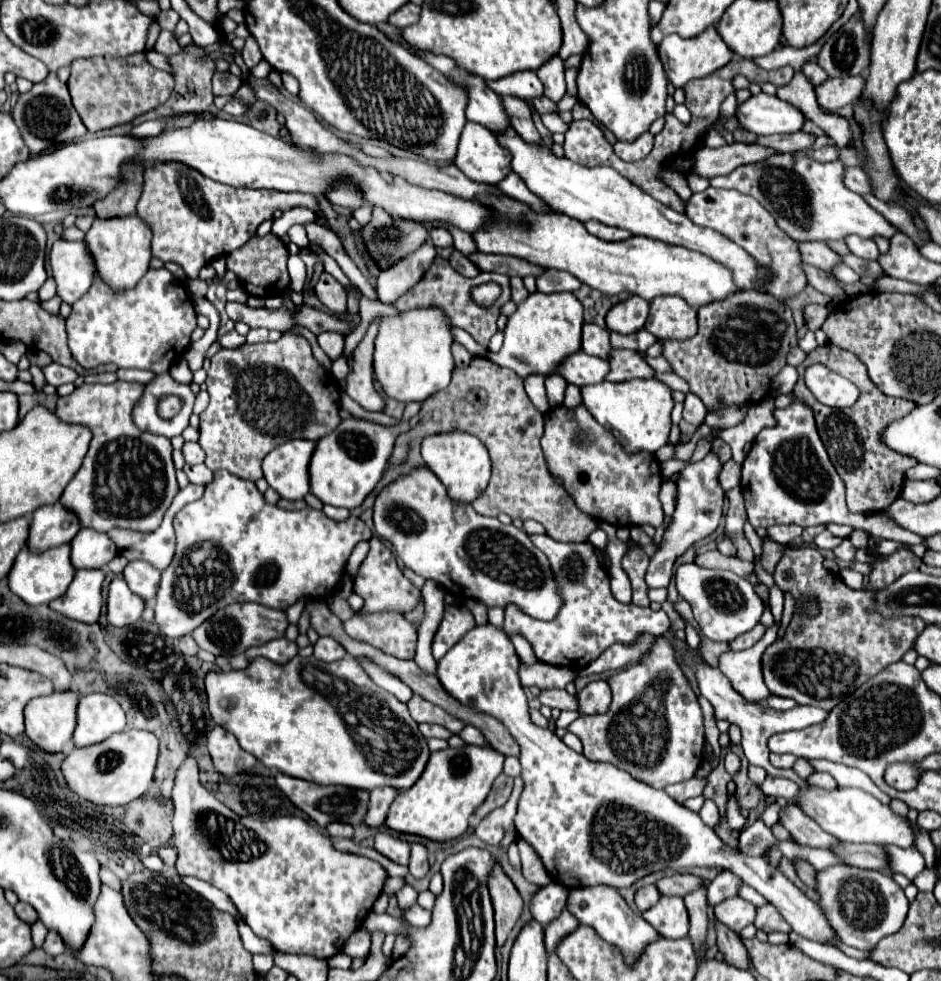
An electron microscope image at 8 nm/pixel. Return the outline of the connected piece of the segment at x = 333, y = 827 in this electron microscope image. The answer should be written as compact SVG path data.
M336 822L336 824L328 824L328 834L332 838L352 838L354 836L354 828L350 824Z

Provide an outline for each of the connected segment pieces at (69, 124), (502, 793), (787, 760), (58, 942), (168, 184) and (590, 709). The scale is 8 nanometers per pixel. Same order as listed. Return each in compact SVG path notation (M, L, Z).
M48 74L46 80L34 84L34 88L26 94L18 96L16 106L12 108L12 116L22 130L22 136L34 156L40 156L40 152L46 152L52 146L58 146L66 140L80 138L86 134L86 126L82 124L78 112L74 110L66 84L56 78L56 74Z
M500 774L496 780L494 780L494 786L486 798L486 802L476 810L476 816L478 818L484 818L488 812L492 812L494 808L506 804L506 800L510 798L510 792L512 792L512 778L506 776L506 774Z
M770 754L770 764L776 768L792 768L796 762L796 756L792 754Z
M48 932L48 936L46 936L46 942L44 942L44 952L46 954L50 954L50 956L60 956L66 948L64 948L64 942L62 942L62 938L56 934L56 932Z
M156 162L144 170L144 192L136 212L152 226L152 256L162 262L176 262L186 270L188 278L198 278L198 272L214 260L214 256L224 256L240 248L276 210L286 212L296 206L310 208L316 216L324 216L318 200L310 194L248 188L234 190L232 186L208 180L186 164Z
M606 680L588 682L584 692L578 692L580 700L580 714L602 714L608 710L612 698L612 690L608 688Z

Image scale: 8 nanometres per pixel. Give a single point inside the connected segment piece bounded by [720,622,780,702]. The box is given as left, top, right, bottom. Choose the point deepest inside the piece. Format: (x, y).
(743, 670)

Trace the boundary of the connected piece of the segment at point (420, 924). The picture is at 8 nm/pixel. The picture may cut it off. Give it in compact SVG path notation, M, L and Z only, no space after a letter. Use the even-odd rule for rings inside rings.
M418 904L412 906L408 912L406 912L406 920L414 926L414 928L424 928L432 922L432 912L430 910L424 910L420 908Z

